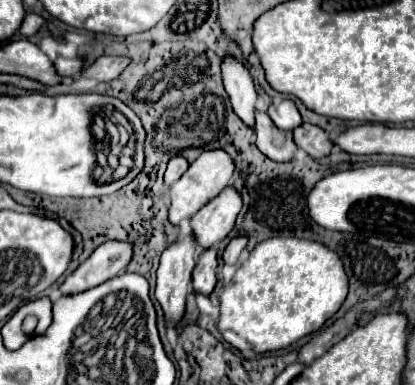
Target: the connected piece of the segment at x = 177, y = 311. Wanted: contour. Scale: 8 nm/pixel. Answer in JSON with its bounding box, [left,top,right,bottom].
[154,236,196,328]

